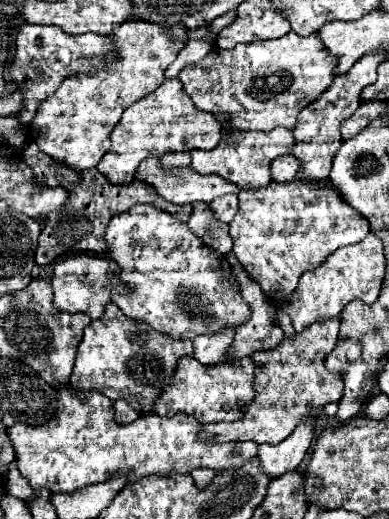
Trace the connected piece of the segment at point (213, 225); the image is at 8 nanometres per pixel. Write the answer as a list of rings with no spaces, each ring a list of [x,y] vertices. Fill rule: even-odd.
[[[193,203],[193,213],[187,221],[189,229],[201,237],[205,241],[205,245],[209,245],[209,249],[219,251],[223,255],[227,255],[233,247],[233,239],[229,235],[229,229],[225,229],[225,225],[221,221],[217,221],[213,209],[209,207],[209,203]]]

